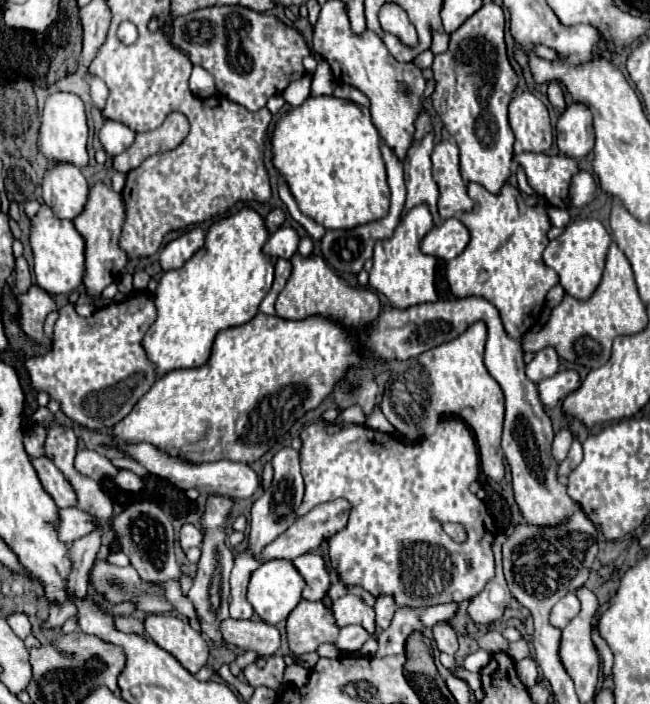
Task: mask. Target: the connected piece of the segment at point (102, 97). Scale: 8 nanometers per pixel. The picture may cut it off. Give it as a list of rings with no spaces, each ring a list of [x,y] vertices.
[[[88,77],[88,83],[90,83],[90,95],[92,95],[94,105],[96,105],[98,109],[102,109],[102,107],[104,107],[104,101],[106,101],[106,97],[108,97],[106,85],[104,85],[100,79],[90,79],[90,77]]]

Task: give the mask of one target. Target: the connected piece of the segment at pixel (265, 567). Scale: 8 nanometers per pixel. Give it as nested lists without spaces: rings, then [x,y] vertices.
[[[272,559],[262,563],[250,577],[250,585],[248,585],[248,601],[254,607],[254,611],[260,615],[262,621],[276,625],[280,621],[284,621],[290,611],[300,603],[302,599],[302,591],[306,587],[306,581],[302,579],[302,575],[298,573],[298,569],[294,567],[292,561],[288,559]]]

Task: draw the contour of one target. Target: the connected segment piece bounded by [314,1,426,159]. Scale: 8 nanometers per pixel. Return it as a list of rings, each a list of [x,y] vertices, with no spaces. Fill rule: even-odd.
[[[326,1],[322,5],[314,27],[314,51],[330,65],[338,83],[352,85],[370,99],[372,123],[382,141],[394,151],[394,155],[398,155],[398,159],[406,159],[406,147],[410,147],[410,135],[414,135],[414,119],[422,115],[426,105],[426,83],[422,71],[414,63],[398,63],[375,32],[366,31],[360,37],[354,35],[340,1]]]

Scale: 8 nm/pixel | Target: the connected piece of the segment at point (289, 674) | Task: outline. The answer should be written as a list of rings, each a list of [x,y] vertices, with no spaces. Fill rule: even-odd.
[[[288,665],[284,669],[284,683],[302,687],[306,681],[308,681],[308,671],[304,667],[300,667],[300,665]]]

